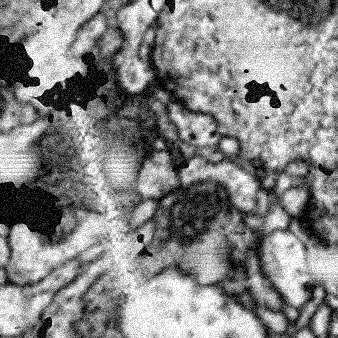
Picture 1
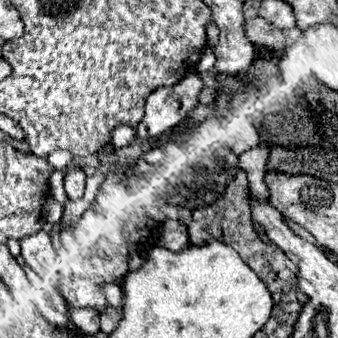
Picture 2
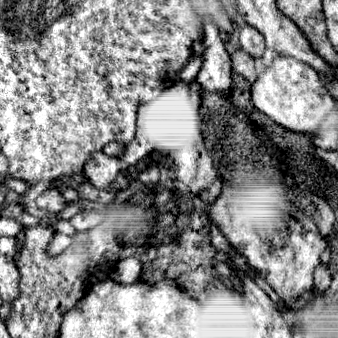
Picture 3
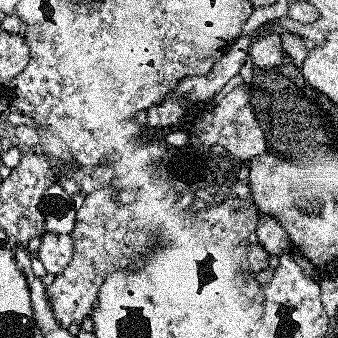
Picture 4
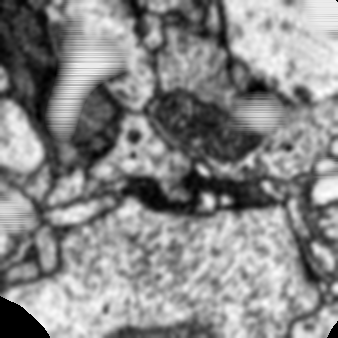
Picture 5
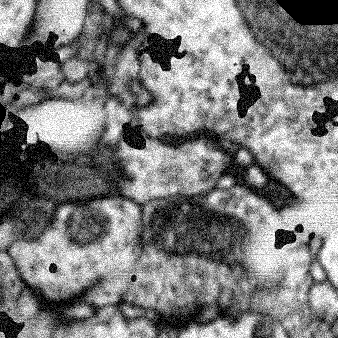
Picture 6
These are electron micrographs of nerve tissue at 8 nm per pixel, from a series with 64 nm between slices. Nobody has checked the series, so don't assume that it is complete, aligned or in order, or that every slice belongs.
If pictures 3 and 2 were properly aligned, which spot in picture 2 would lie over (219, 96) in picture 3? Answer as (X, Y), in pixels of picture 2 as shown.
(247, 79)

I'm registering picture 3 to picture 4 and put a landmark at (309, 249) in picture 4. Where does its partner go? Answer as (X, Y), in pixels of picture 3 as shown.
(273, 280)

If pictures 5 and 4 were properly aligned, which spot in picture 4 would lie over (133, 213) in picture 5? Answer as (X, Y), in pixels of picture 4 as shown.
(205, 67)

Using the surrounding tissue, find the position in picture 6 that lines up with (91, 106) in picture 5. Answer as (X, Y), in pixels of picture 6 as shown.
(90, 182)

